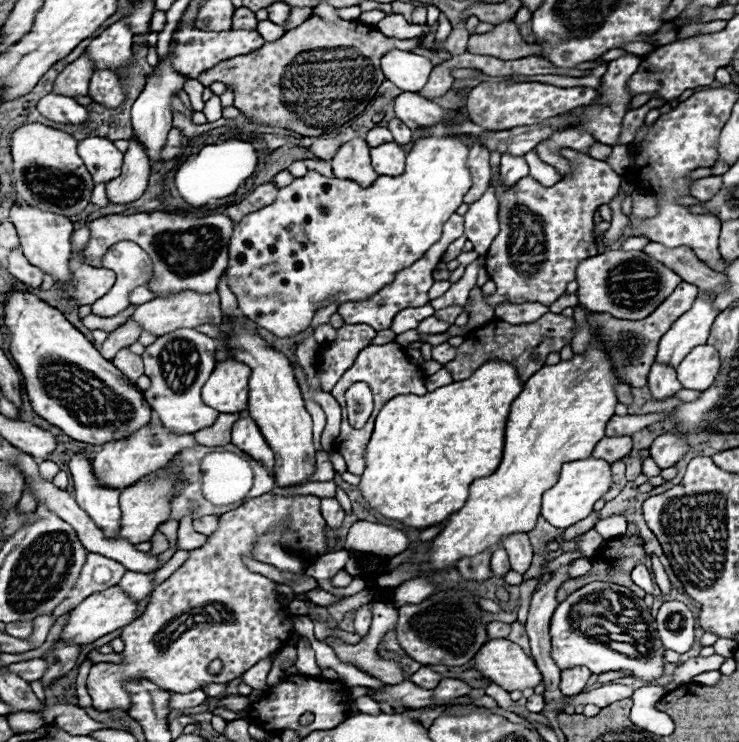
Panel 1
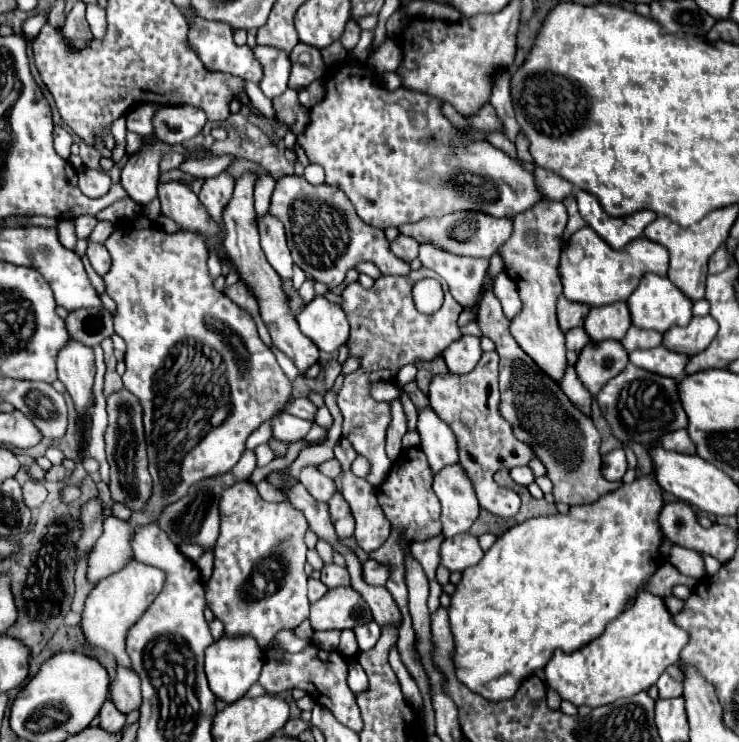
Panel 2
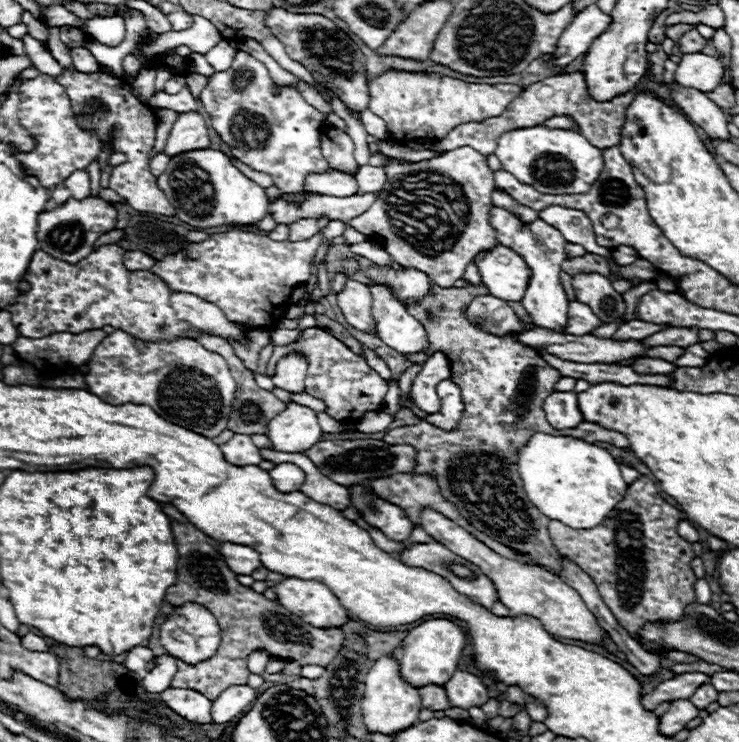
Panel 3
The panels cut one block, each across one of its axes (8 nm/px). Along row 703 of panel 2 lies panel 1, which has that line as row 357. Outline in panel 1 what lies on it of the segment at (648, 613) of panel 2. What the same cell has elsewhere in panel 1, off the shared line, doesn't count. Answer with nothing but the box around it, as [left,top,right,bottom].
[426,340,622,572]

